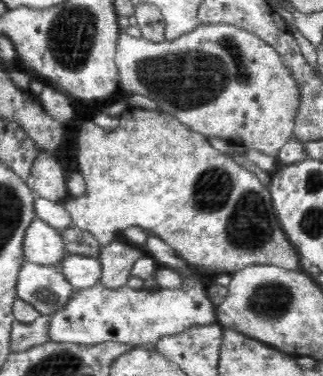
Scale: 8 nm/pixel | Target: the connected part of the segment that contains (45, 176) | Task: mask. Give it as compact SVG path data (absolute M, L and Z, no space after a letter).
M40 151L32 164L29 179L37 198L60 202L68 196L65 170L55 152Z

